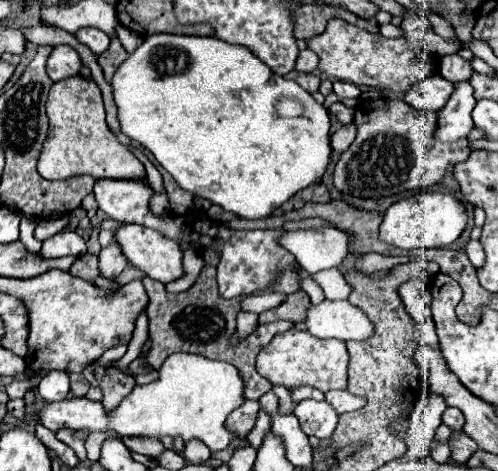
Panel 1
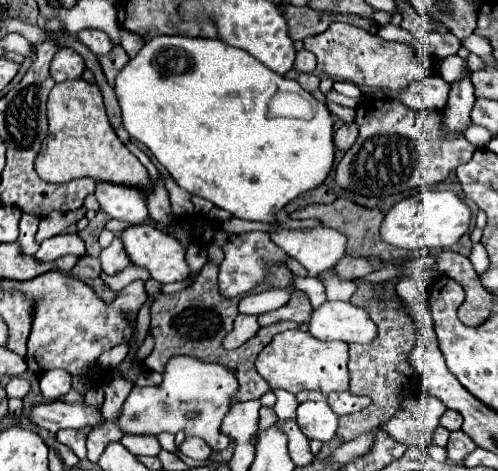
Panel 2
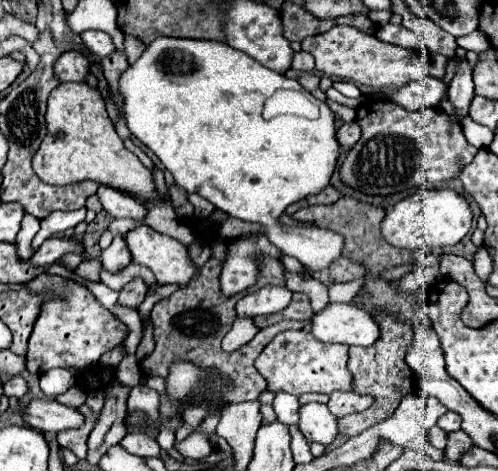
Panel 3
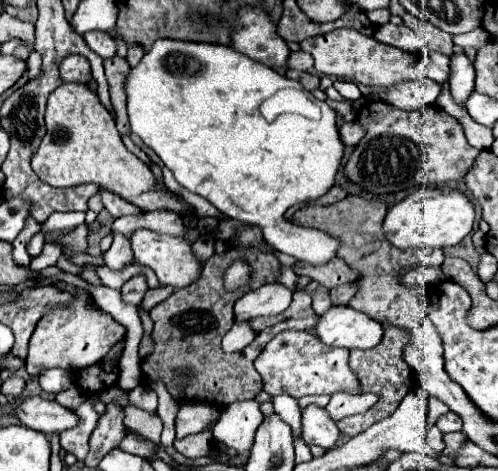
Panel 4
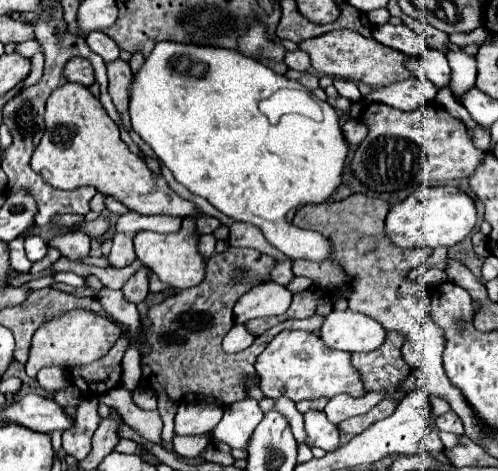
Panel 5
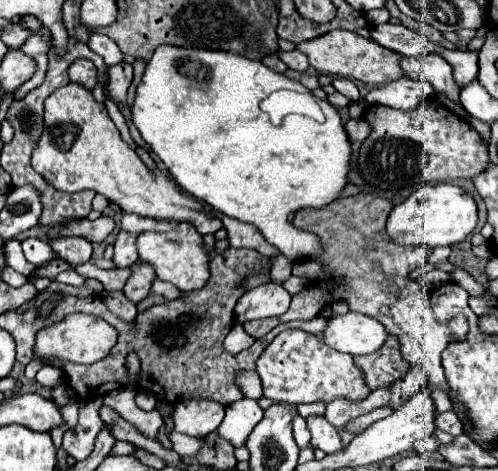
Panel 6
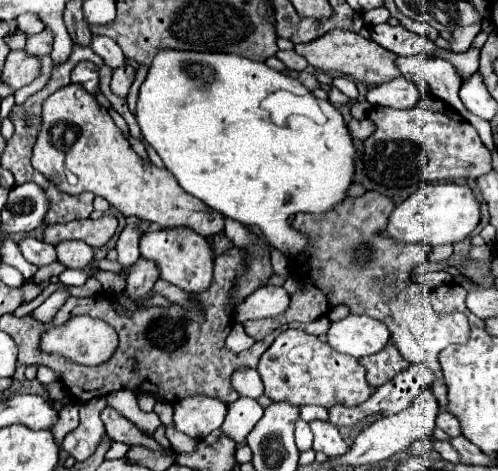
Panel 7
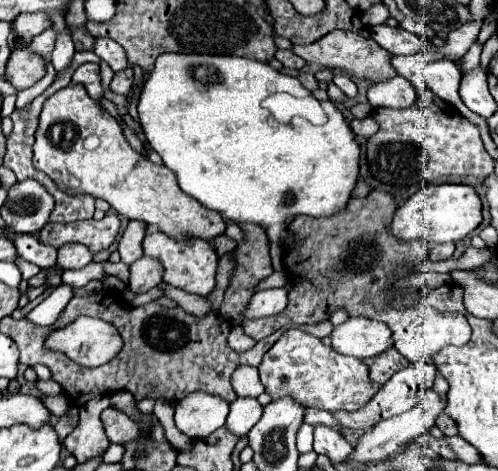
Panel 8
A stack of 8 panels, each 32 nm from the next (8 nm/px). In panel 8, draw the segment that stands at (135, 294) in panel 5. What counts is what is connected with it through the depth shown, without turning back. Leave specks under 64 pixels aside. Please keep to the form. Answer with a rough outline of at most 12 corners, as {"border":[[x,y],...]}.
{"border":[[152,256],[130,266],[130,290],[148,292],[162,282],[164,266]]}

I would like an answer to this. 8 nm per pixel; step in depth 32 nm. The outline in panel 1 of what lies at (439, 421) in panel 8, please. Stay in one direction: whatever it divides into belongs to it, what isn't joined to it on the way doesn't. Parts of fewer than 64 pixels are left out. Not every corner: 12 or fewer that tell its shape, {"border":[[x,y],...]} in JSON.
{"border":[[446,408],[442,424],[462,430],[464,416],[456,408]]}

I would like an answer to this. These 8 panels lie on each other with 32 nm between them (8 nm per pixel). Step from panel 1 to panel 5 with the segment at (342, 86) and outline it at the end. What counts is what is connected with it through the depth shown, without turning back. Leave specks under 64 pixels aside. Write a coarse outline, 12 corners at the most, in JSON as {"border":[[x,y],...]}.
{"border":[[336,78],[334,88],[340,96],[358,102],[358,86],[350,80]]}

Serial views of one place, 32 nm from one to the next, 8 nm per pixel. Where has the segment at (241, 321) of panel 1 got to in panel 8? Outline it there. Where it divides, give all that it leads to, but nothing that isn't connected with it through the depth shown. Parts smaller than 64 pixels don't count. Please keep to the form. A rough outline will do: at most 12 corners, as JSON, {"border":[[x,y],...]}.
{"border":[[234,326],[228,344],[236,352],[250,350],[256,342]]}

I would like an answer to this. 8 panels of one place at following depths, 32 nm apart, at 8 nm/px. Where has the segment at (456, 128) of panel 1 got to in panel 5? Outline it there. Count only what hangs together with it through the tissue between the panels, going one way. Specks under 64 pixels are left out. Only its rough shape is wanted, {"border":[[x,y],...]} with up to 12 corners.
{"border":[[444,52],[452,68],[452,90],[460,98],[476,82],[476,56]]}

